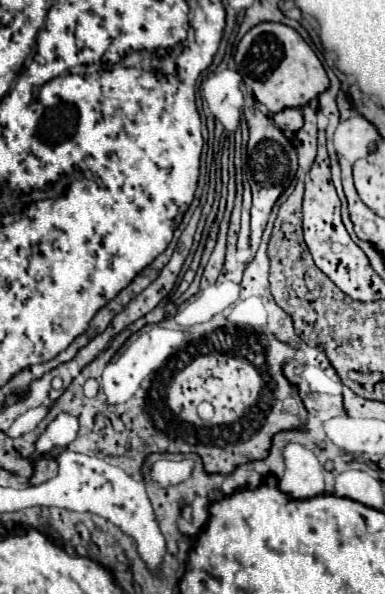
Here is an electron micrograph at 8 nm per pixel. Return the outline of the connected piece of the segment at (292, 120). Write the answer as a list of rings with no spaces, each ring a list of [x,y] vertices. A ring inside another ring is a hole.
[[[289,107],[285,111],[279,111],[273,115],[273,119],[283,131],[291,131],[291,133],[299,131],[303,125],[303,115],[301,115],[299,107]]]

